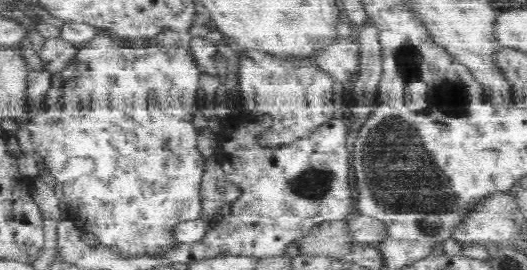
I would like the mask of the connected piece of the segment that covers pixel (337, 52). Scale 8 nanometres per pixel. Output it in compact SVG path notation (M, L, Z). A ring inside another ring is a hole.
M342 37L327 49L323 49L315 58L319 62L319 68L329 72L335 82L343 84L359 72L360 43L355 43L351 37Z

